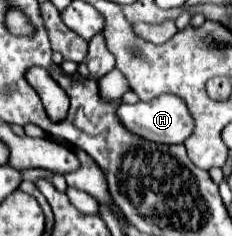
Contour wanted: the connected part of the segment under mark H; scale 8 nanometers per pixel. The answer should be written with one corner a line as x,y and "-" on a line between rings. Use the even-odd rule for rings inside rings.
160,95
152,101
138,101
134,105
122,103
118,107
118,115
122,123
136,135
142,135
154,143
184,143
194,133
194,119
186,107
186,103
178,95

